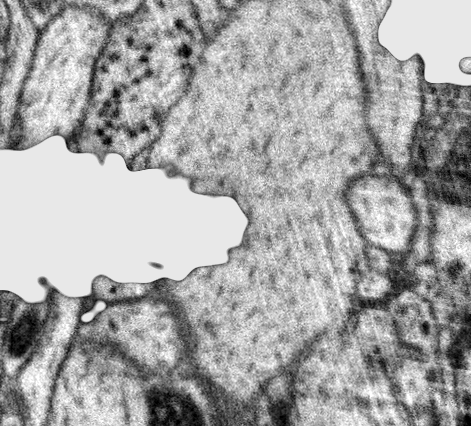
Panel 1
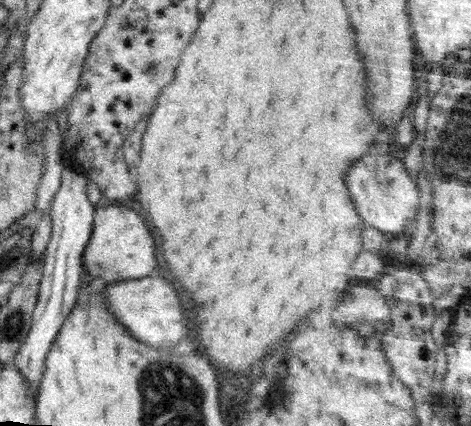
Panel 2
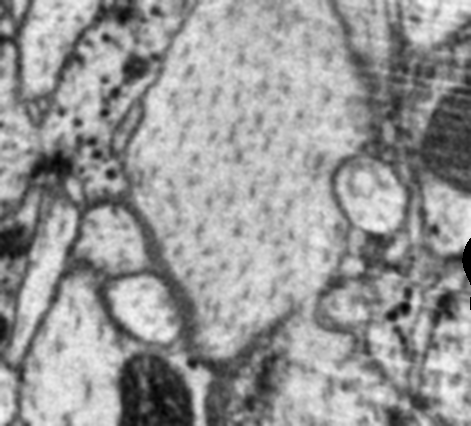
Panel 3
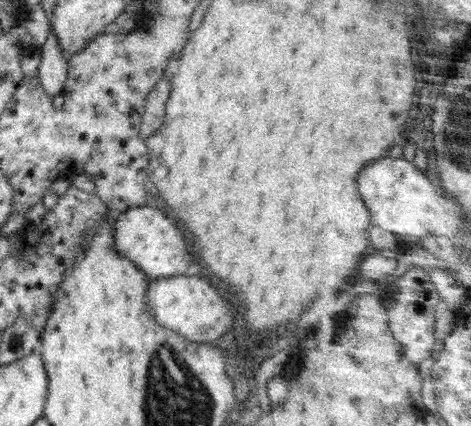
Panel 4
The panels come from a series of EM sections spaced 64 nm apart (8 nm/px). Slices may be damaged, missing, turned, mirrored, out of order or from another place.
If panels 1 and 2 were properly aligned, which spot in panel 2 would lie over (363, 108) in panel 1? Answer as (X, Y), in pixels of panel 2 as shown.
(355, 87)

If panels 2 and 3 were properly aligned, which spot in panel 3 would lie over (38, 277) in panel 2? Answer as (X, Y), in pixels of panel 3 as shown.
(20, 273)

